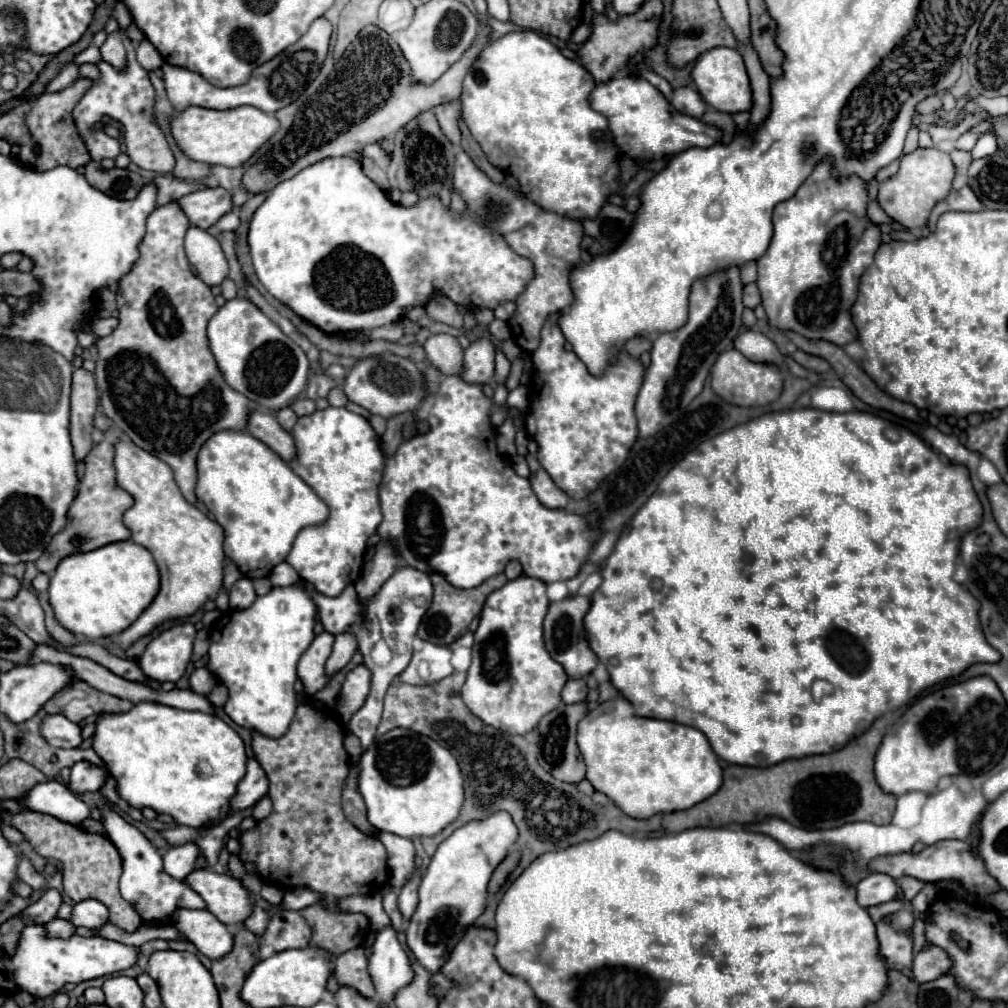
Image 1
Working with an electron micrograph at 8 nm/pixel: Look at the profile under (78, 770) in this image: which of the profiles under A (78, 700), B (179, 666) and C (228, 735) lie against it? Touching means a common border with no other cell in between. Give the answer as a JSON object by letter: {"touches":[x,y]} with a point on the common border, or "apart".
{"A":"apart","B":"apart","C":{"touches":[107,768]}}

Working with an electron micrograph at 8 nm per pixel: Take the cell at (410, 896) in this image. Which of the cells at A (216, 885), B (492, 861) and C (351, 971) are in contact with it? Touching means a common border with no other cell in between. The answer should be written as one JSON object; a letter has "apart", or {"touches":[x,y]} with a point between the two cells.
{"A":"apart","B":{"touches":[417,896]},"C":"apart"}

